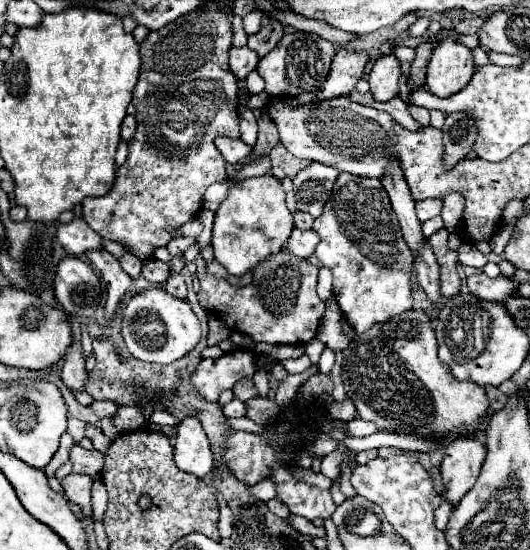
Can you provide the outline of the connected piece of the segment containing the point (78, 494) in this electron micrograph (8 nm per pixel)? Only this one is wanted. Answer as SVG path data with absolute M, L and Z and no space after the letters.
M68 475L62 479L64 497L68 497L72 503L76 503L84 515L92 515L92 503L90 503L90 489L92 479L86 475Z

